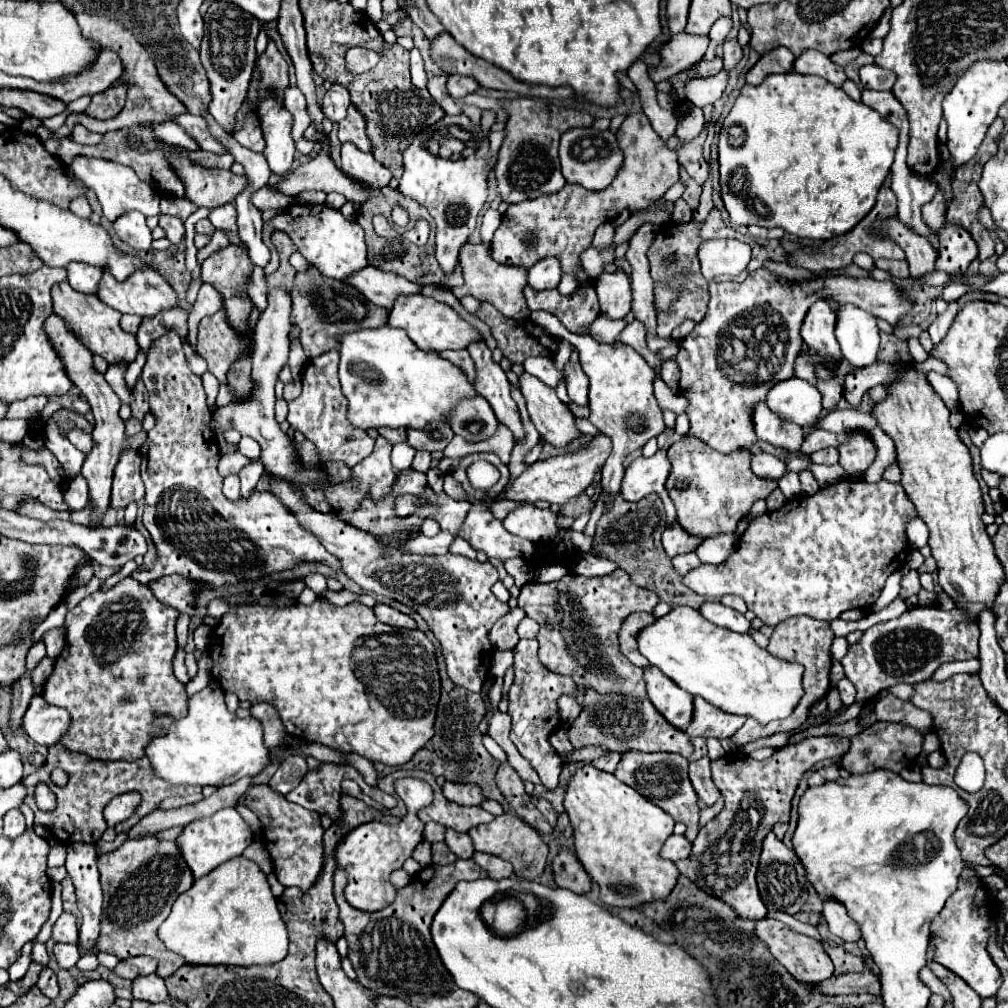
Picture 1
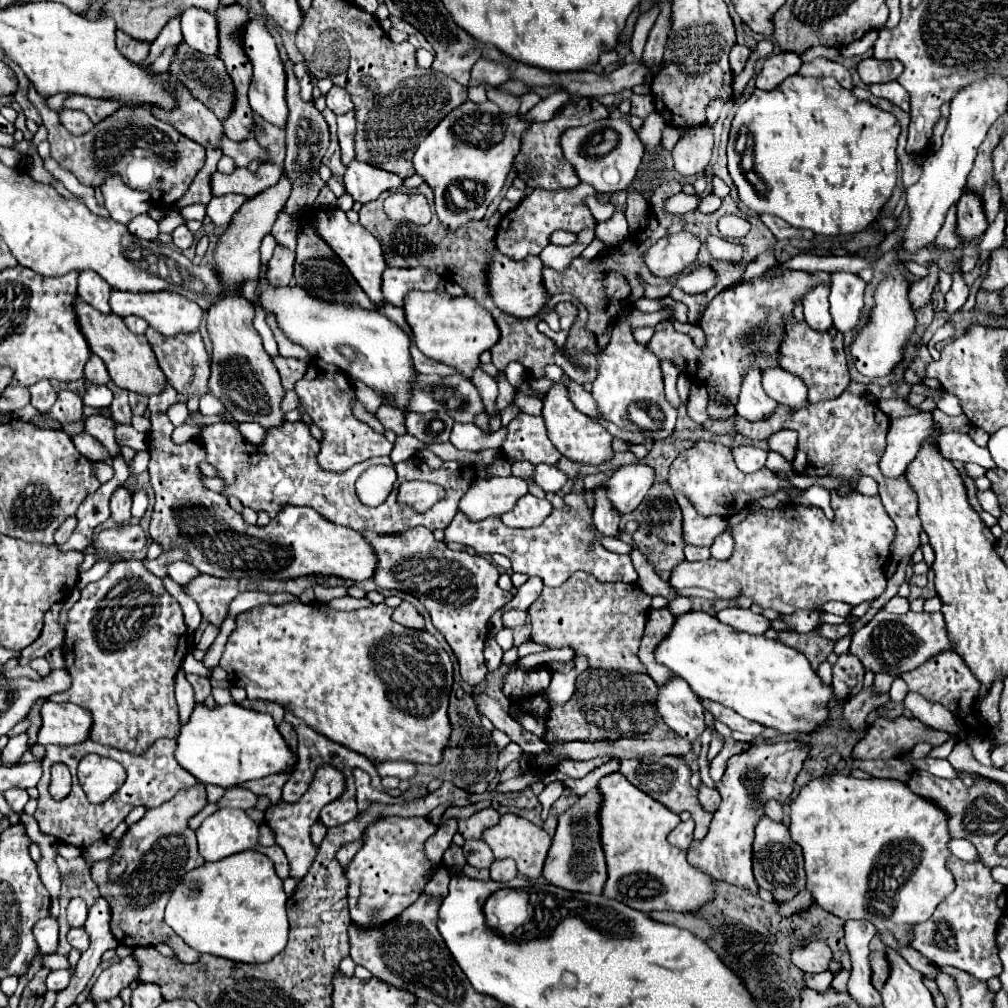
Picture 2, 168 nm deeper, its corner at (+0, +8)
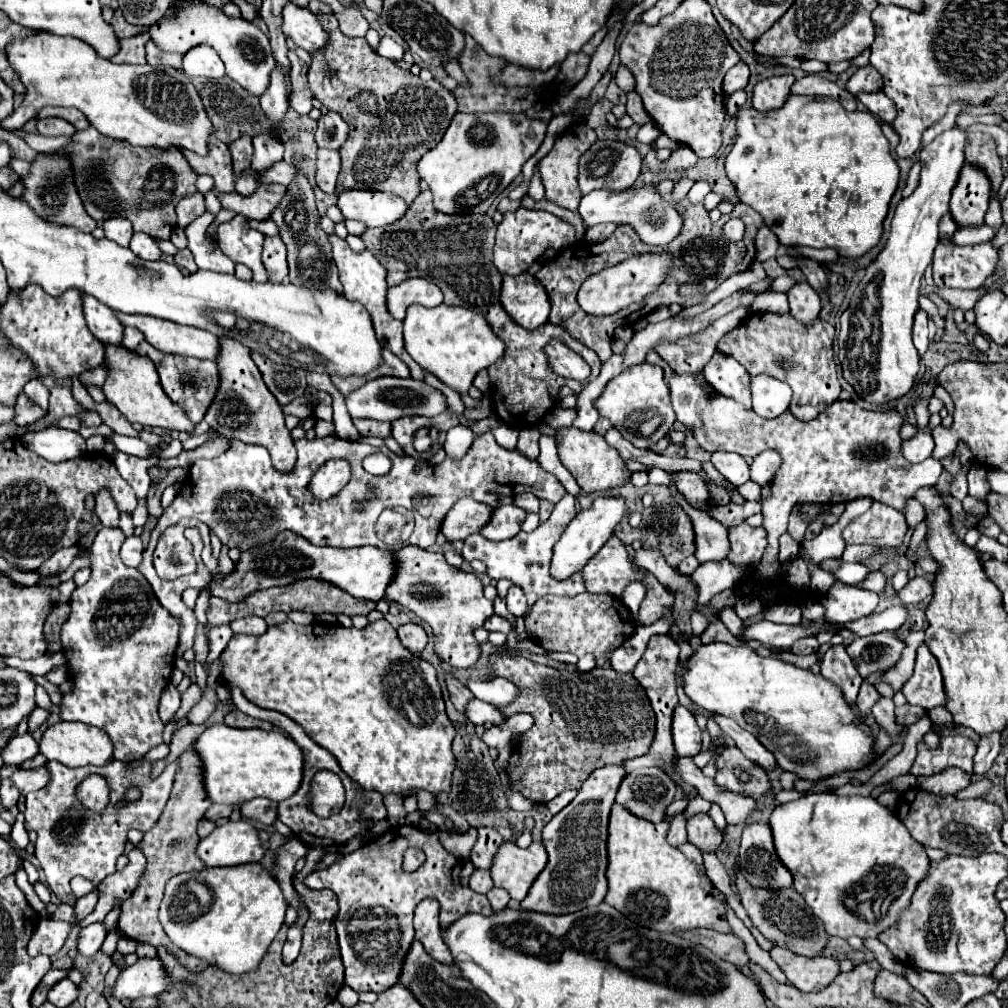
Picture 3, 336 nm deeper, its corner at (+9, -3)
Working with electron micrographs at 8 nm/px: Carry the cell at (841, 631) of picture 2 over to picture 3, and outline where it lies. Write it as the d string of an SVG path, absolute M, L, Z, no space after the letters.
M805 637L805 639L799 639L795 645L791 645L791 651L793 653L799 653L799 655L807 655L807 653L815 653L819 649L819 643L815 637Z

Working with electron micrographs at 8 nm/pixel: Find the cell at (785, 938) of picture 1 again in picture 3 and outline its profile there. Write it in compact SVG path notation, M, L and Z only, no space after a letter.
M773 947L769 955L799 991L823 991L839 975L839 963L829 957L799 957L785 947Z

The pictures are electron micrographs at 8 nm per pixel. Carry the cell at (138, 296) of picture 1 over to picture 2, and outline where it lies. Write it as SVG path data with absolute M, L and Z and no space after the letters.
M116 292L110 294L110 308L118 316L140 316L144 318L154 330L162 332L164 336L174 336L178 332L194 332L200 326L200 306L192 300L184 300L178 292Z

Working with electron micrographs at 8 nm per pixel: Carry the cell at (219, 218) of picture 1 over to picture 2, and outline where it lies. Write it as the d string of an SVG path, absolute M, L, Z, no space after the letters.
M236 194L212 198L206 206L206 214L216 226L226 226L232 218L232 212L237 212L244 202L246 196L236 196Z

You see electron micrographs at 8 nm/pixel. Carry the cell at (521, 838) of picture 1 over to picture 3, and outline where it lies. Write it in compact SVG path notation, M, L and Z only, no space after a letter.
M507 841L495 855L491 877L497 887L503 887L511 895L511 899L523 901L545 865L547 851L543 843L531 843L527 849L519 849L515 843Z

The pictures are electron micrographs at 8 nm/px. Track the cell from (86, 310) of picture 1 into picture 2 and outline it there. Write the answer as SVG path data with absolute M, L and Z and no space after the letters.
M78 296L74 298L74 312L78 316L80 332L88 340L92 354L96 354L104 360L104 364L110 372L110 378L116 386L126 388L126 390L134 390L134 392L140 392L140 394L148 394L148 396L162 390L166 376L160 370L146 336L132 334L126 328L122 316L116 316L114 312L110 312L110 314L96 312L96 308L92 308L90 304L84 304L84 300L80 300Z

